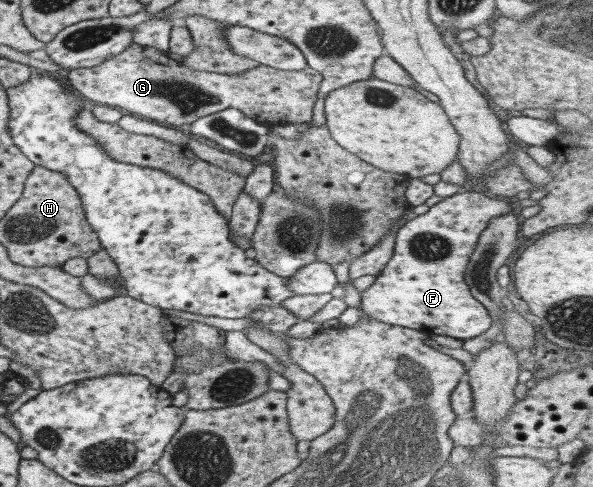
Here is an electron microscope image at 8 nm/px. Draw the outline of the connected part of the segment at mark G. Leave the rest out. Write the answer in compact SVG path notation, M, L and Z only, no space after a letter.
M133 42L117 56L91 68L69 69L61 78L87 104L116 107L177 128L227 108L239 110L261 125L309 123L322 79L311 67L289 71L261 64L238 75L201 72L181 65L154 47Z

